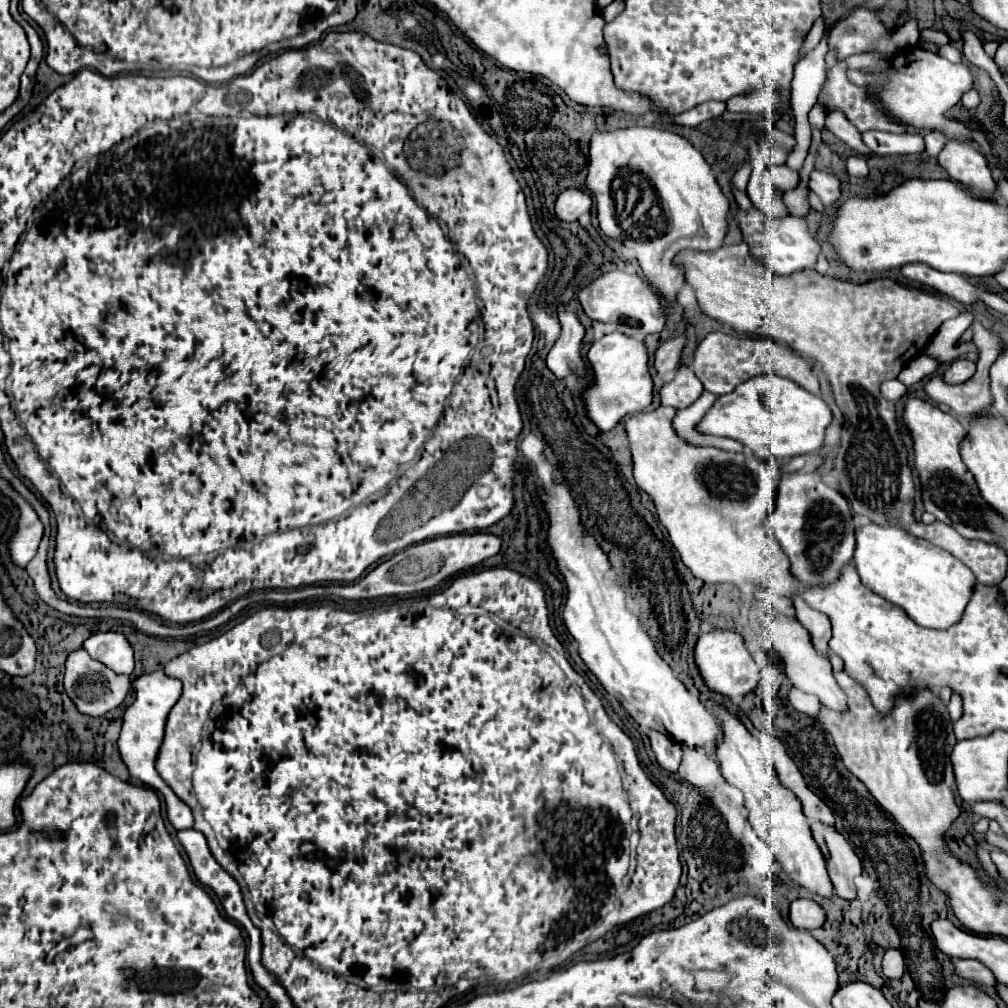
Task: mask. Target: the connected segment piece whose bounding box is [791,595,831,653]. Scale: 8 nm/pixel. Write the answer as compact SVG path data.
M793 595L791 601L793 601L793 607L797 611L797 619L809 631L809 635L813 639L813 645L821 653L827 653L827 643L831 639L831 621L827 619L827 615L807 607L807 603L803 603L803 599L799 595Z

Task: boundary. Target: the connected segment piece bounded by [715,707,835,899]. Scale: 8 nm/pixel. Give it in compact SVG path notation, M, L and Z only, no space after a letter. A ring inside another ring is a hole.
M715 707L721 729L723 729L723 739L721 745L717 747L717 763L721 767L723 777L727 783L737 787L747 801L749 813L765 811L769 829L763 835L763 841L773 849L777 863L785 871L785 875L799 887L807 889L813 895L833 899L835 891L831 887L831 879L827 875L827 867L823 863L823 855L819 855L819 847L815 847L815 839L811 839L811 827L807 817L801 813L801 803L795 799L795 795L781 785L777 775L769 775L765 771L765 761L759 749L759 741L741 725L741 721L725 711L723 707Z

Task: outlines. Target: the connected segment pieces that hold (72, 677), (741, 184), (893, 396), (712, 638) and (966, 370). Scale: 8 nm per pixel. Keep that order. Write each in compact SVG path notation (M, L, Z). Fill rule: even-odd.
M77 649L67 657L65 663L65 691L75 703L75 707L89 717L101 717L107 711L119 707L129 691L129 675L115 675L99 661L91 659L85 649Z
M745 163L733 177L733 185L739 189L739 191L745 191L747 189L747 179L749 179L749 165Z
M887 379L881 383L881 395L889 401L899 401L905 395L905 385L899 379Z
M709 631L701 633L695 645L695 665L709 691L725 695L729 699L747 695L759 683L759 667L743 647L741 635L733 631Z
M955 359L951 361L945 371L943 371L943 377L947 383L951 385L957 385L957 383L965 383L967 379L971 379L971 375L975 373L975 363L969 361L969 359Z

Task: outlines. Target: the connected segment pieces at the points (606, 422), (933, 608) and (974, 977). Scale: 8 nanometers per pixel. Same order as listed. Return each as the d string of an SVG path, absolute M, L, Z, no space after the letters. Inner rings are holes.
M619 331L607 333L593 341L587 351L587 361L593 369L593 385L583 389L581 399L589 421L599 431L611 431L623 417L649 407L653 399L653 379L647 369L647 349L643 341L621 335Z
M875 523L859 527L855 531L855 539L857 539L857 545L855 545L855 555L853 555L853 565L867 589L871 589L873 593L879 593L881 597L885 597L887 601L903 607L907 611L907 615L923 627L947 629L955 621L961 619L963 609L965 609L965 605L971 597L973 585L975 585L975 577L951 553L935 547L933 543L927 543L925 539L913 537L909 531L905 531L901 527L879 527Z
M953 959L953 971L963 977L963 979L969 979L973 983L981 983L985 987L993 987L995 985L995 977L993 973L981 965L979 961L967 961L967 959Z

